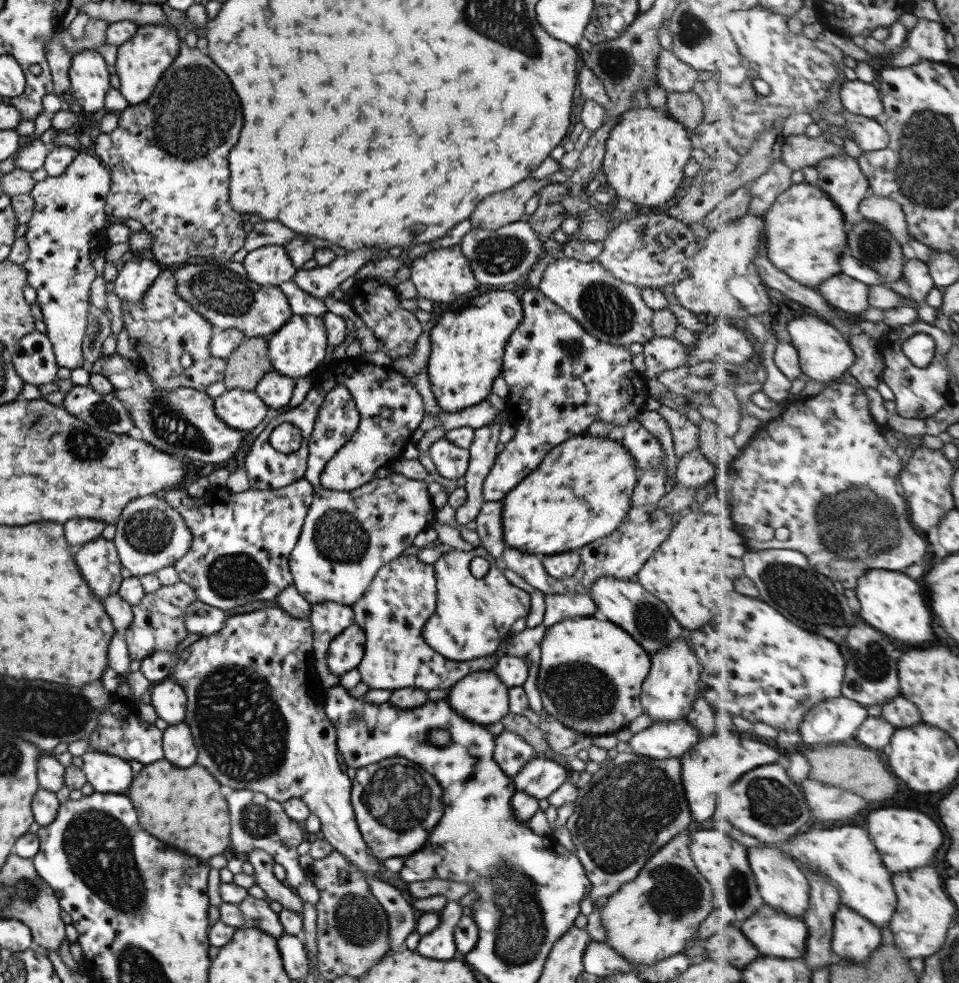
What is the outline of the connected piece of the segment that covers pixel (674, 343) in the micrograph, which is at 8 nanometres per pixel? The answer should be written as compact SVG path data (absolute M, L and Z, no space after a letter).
M654 337L643 344L645 358L644 376L654 378L661 372L674 370L689 363L688 347L676 338Z

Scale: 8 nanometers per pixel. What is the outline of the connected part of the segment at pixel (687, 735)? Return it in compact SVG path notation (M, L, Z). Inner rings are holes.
M685 719L653 722L650 727L632 736L629 748L638 756L666 760L667 758L680 758L701 739L700 731Z

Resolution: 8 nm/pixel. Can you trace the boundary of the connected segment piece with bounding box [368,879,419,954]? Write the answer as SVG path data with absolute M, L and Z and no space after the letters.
M370 879L368 884L371 893L384 907L387 914L387 927L389 934L389 948L391 954L400 948L408 934L415 932L419 914L411 905L412 901L404 899L401 891L390 883L382 880Z

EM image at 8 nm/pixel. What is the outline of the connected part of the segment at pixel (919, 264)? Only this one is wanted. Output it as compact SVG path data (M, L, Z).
M917 258L909 259L905 276L892 287L902 297L918 303L926 301L936 288L929 264Z

